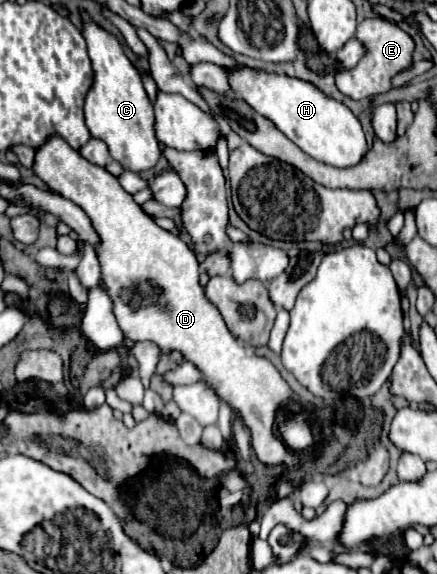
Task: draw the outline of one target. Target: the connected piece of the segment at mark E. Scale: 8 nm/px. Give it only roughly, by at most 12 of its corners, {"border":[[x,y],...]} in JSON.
{"border":[[364,19],[356,37],[364,59],[336,75],[352,99],[392,89],[412,65],[414,41],[398,25]]}

